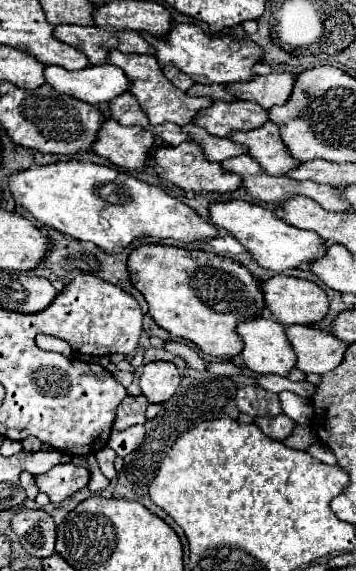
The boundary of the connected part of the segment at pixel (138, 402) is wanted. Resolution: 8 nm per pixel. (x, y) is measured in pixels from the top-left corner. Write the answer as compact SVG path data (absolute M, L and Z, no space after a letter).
M126 396L120 406L116 408L116 420L114 420L114 430L122 432L134 424L144 424L146 422L146 408L148 400L144 396Z

